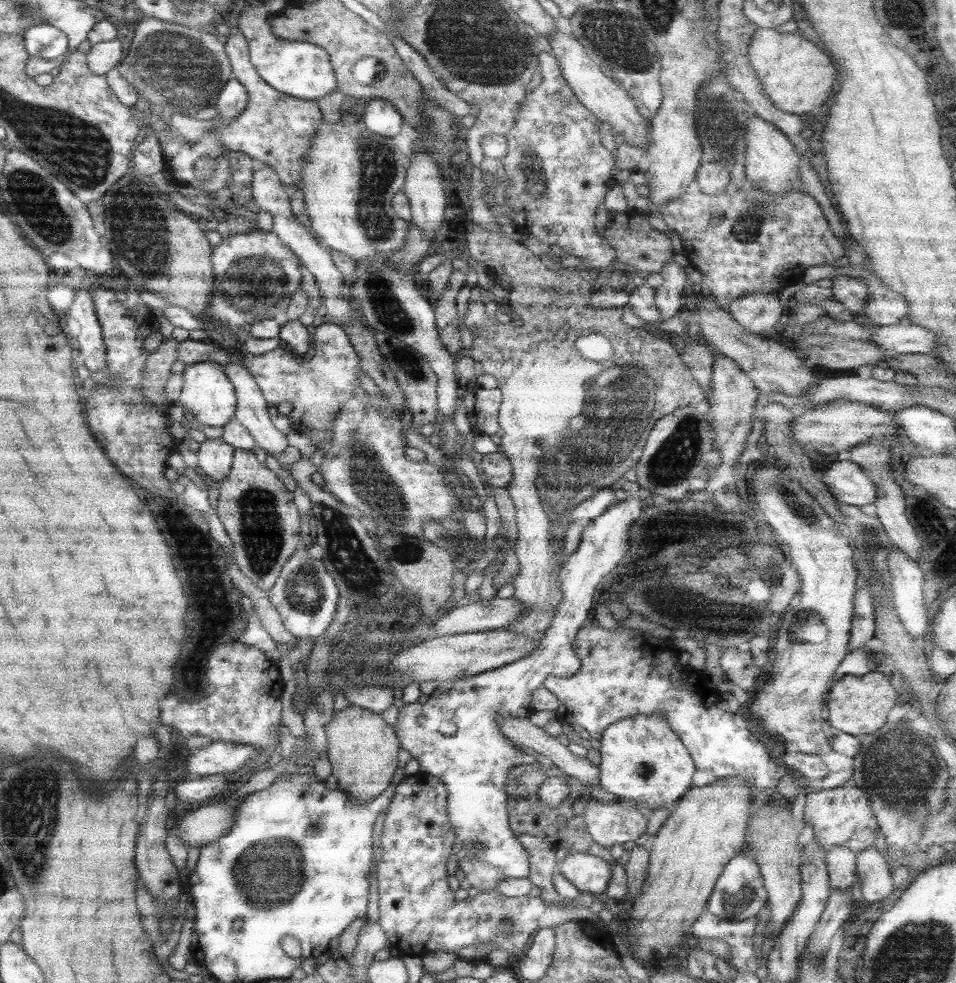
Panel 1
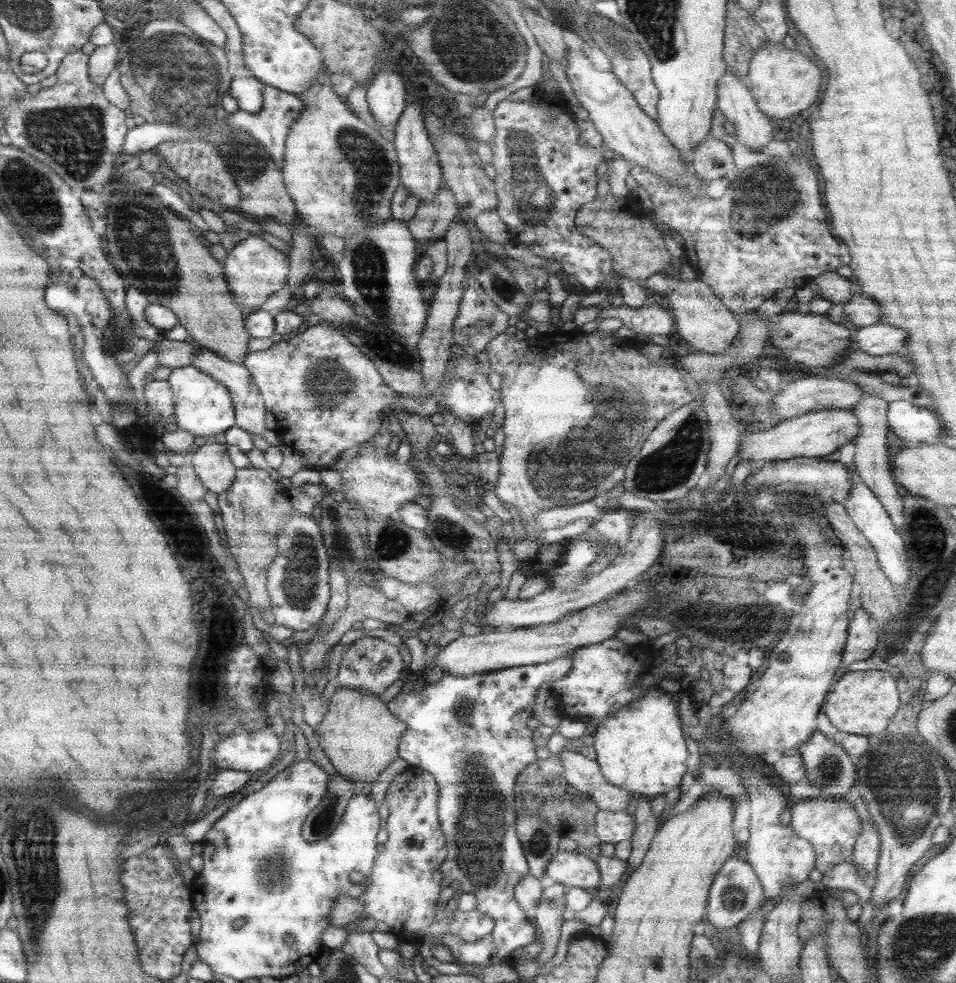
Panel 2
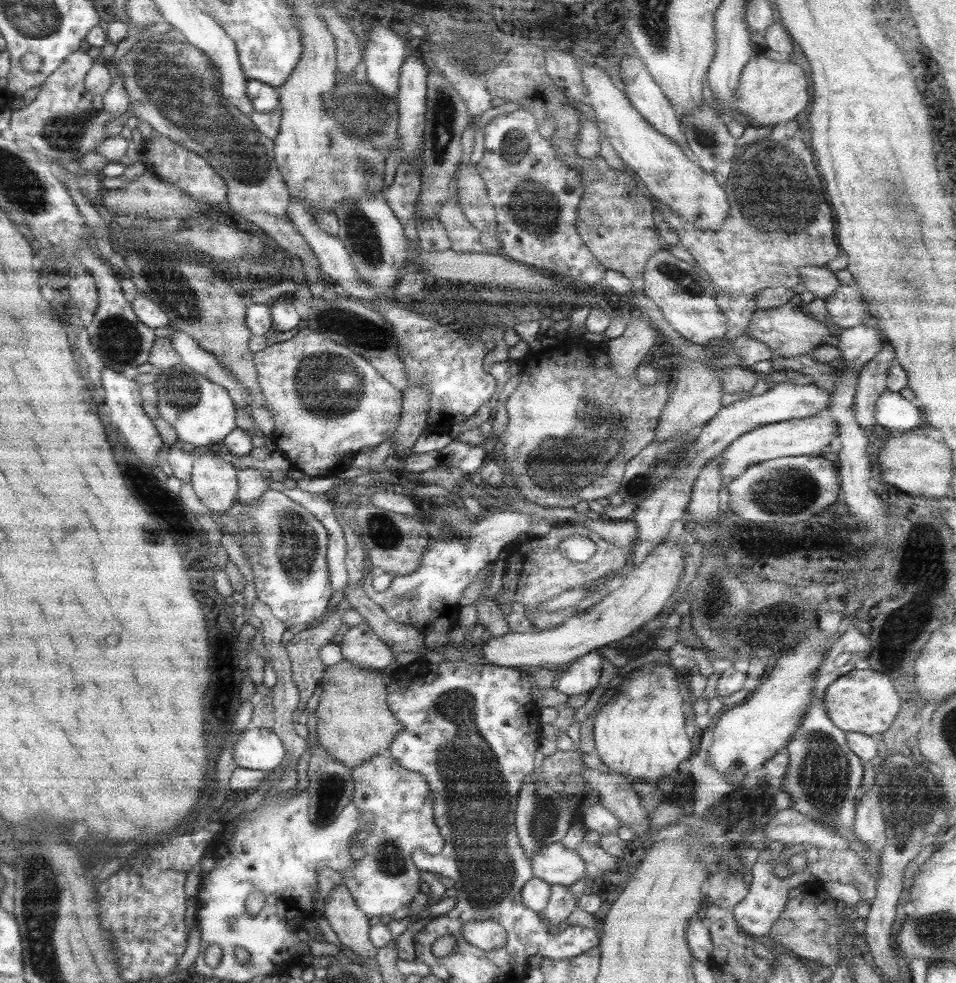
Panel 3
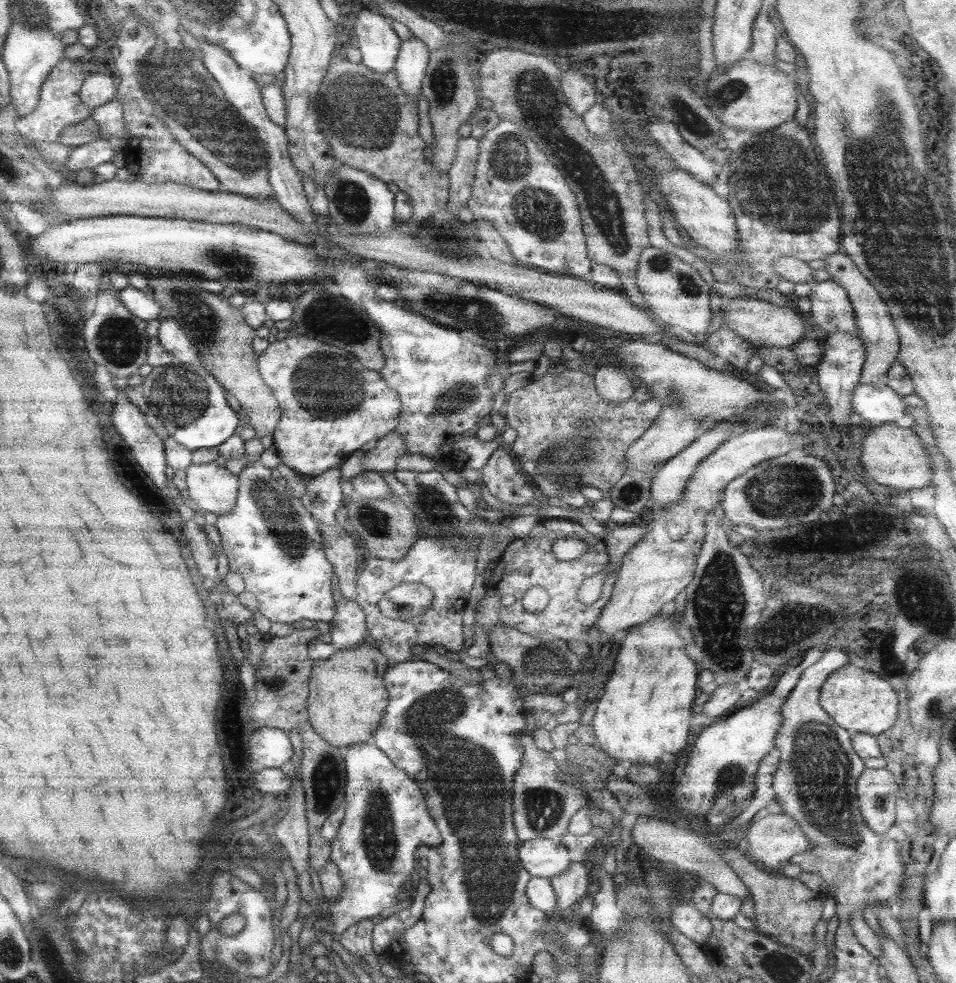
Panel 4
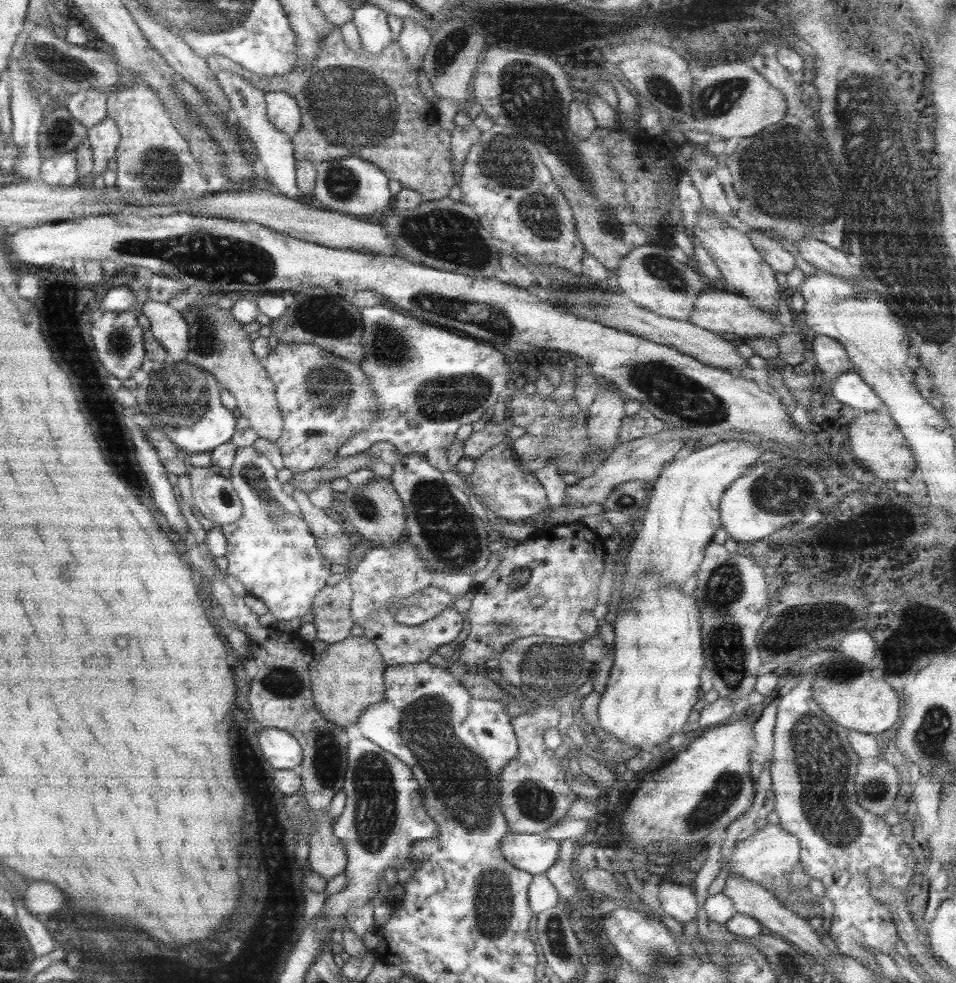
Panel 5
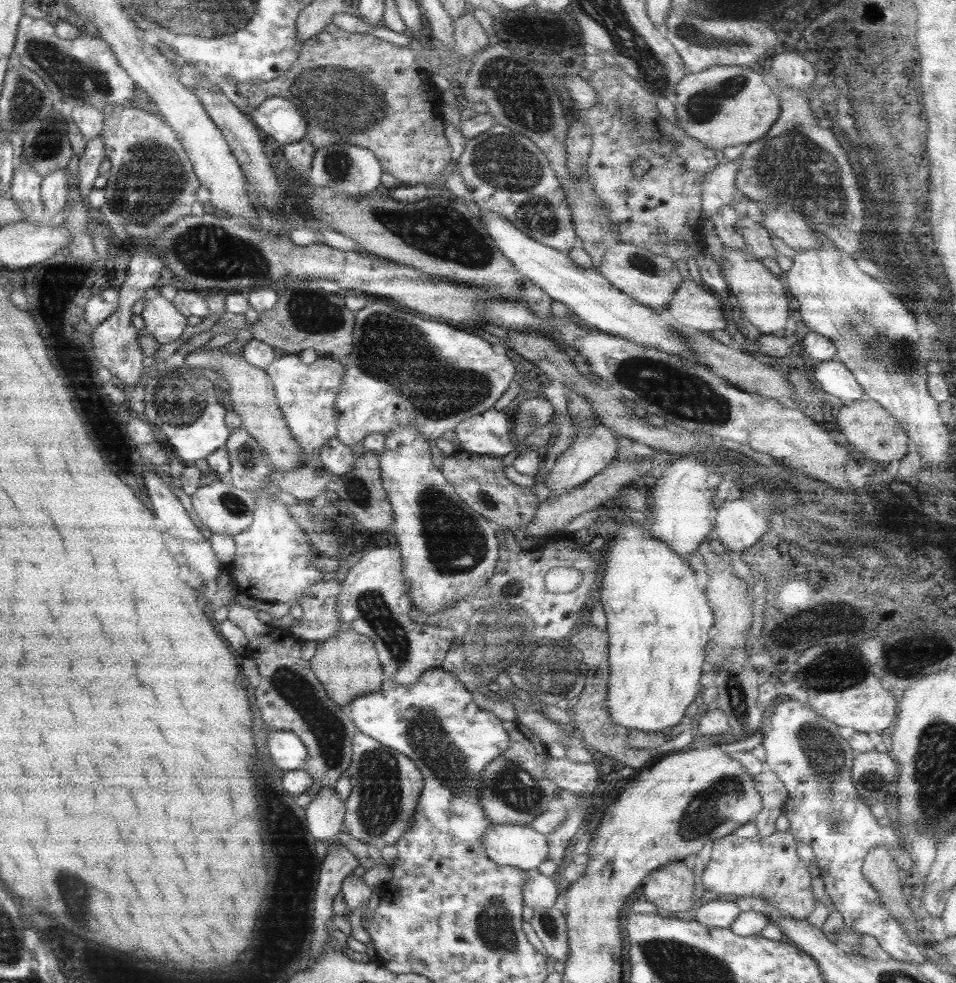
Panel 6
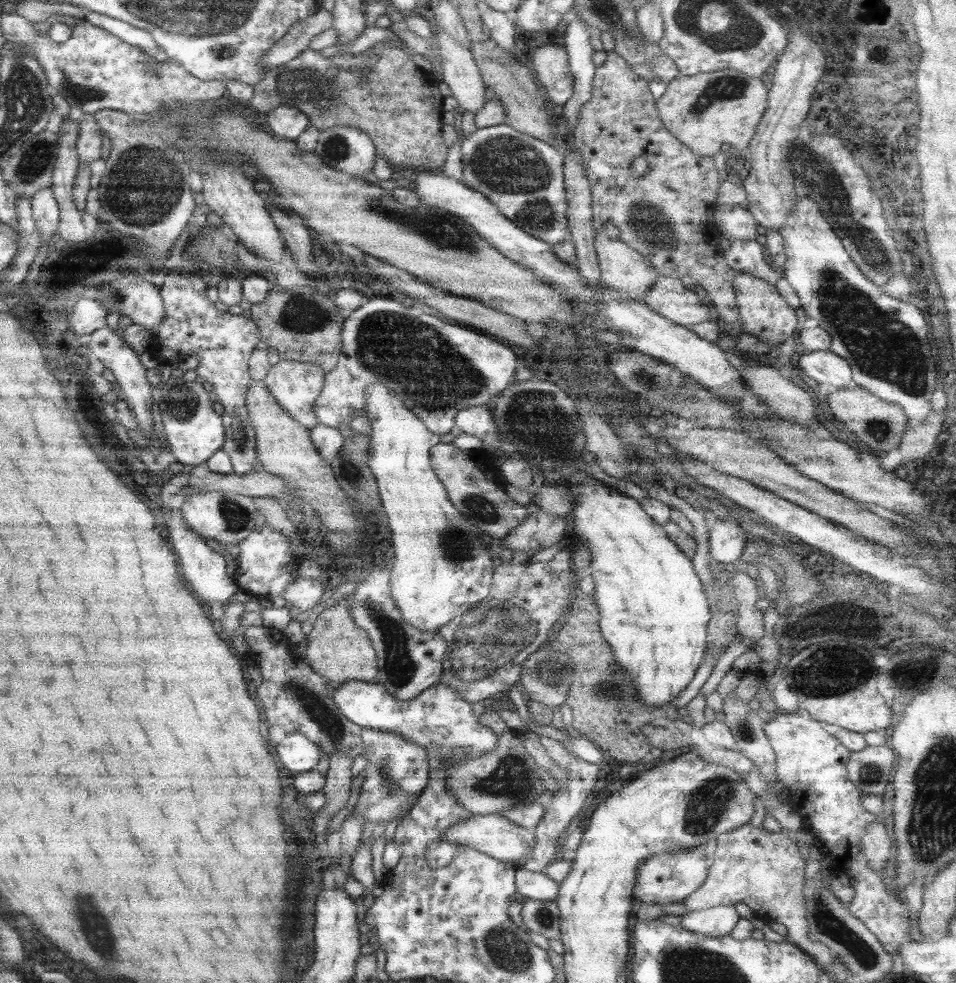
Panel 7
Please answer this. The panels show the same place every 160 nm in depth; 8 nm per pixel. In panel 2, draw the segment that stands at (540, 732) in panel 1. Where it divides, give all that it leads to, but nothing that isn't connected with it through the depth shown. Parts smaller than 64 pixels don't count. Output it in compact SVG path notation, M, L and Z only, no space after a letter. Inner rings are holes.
M564 748L555 756L559 757L562 775L568 786L585 794L598 810L631 810L635 797L631 792L607 783L594 760L581 756L575 749Z

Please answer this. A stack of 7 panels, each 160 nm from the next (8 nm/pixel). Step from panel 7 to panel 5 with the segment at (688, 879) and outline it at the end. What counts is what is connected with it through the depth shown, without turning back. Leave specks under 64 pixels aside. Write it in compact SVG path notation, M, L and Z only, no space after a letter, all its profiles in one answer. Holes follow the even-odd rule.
M661 881L657 885L656 893L659 906L665 915L681 924L695 919L697 902L695 894L688 886L673 881Z

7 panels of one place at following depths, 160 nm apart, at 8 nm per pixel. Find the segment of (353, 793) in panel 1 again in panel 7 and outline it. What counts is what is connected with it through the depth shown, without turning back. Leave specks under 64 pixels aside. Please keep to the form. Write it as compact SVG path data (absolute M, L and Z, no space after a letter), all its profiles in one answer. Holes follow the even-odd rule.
M349 596L339 598L334 605L323 609L312 623L311 631L306 635L305 657L303 662L306 663L312 672L318 676L327 679L331 688L339 688L339 684L345 684L349 680L359 680L362 682L377 683L377 664L374 649L370 643L370 638L365 634L365 631L359 628L348 613Z

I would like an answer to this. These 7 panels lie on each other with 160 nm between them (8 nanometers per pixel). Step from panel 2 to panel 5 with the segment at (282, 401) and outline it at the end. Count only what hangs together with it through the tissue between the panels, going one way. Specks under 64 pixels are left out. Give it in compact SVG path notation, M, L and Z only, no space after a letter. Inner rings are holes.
M278 344L269 351L262 367L274 384L276 405L282 416L282 429L274 445L278 448L282 465L292 473L313 470L330 462L349 436L370 425L376 419L374 416L378 415L378 404L359 365L314 344Z

